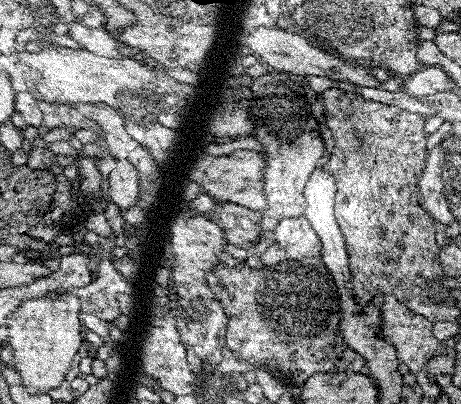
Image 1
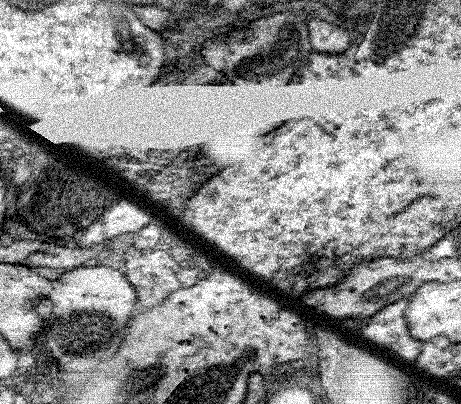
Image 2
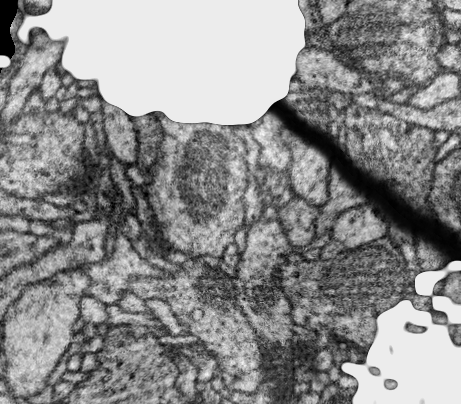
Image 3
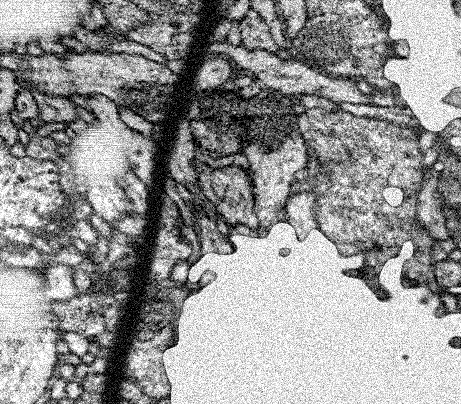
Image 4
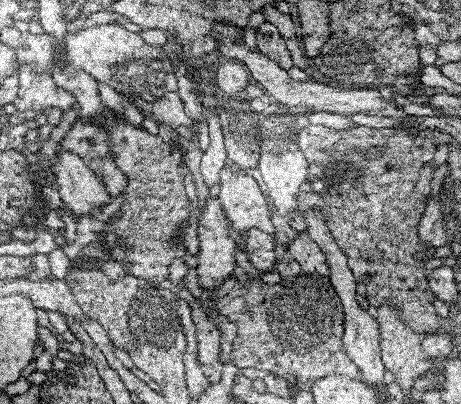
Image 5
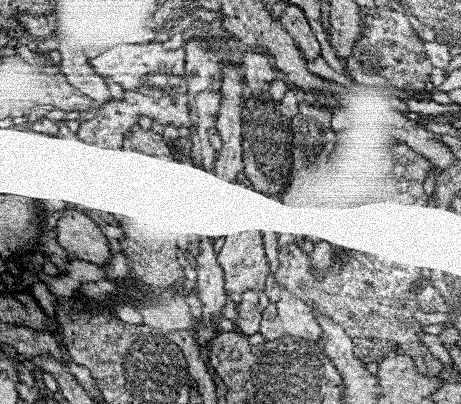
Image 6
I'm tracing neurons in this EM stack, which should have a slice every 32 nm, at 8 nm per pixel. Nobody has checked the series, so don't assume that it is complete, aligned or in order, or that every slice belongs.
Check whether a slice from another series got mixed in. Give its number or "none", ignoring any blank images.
2

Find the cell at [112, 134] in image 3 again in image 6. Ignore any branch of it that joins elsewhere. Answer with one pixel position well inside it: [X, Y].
[82, 239]

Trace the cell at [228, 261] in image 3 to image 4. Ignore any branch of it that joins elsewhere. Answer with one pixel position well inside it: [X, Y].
[181, 272]

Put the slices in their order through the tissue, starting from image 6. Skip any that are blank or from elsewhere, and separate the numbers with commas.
6, 5, 4, 1, 3

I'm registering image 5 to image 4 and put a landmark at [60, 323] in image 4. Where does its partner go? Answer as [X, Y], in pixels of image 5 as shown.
[41, 301]

